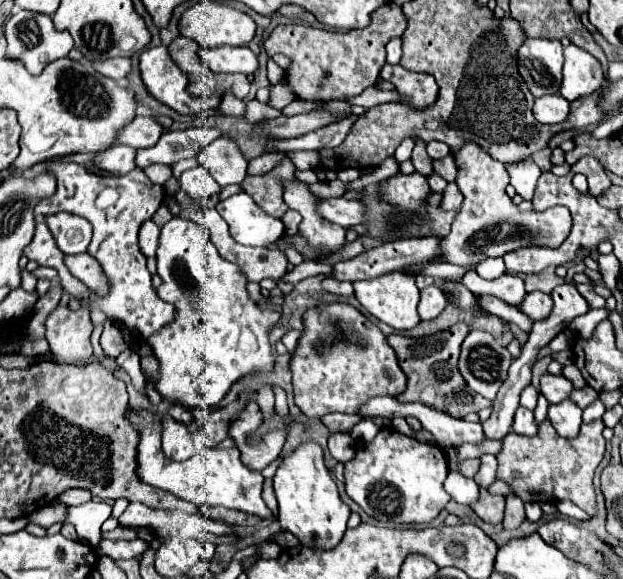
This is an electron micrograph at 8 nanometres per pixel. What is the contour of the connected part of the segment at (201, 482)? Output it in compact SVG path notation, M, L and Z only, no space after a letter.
M132 411L130 421L140 431L138 445L138 475L144 483L154 485L158 489L170 491L176 497L190 501L198 507L204 505L222 505L226 509L236 509L242 513L258 515L262 519L274 519L268 505L262 501L262 473L246 467L240 461L238 449L204 449L188 461L172 461L162 455L160 447L160 421L164 415L150 411Z

